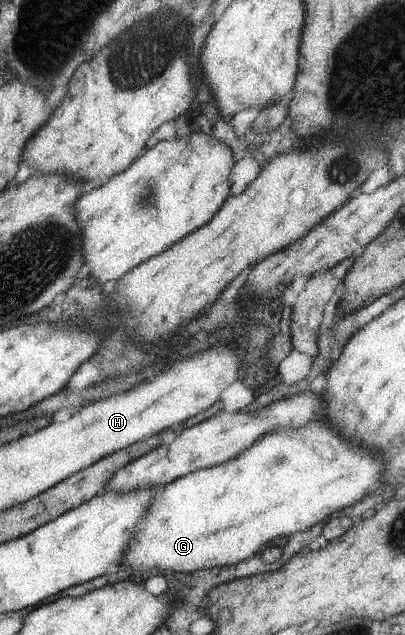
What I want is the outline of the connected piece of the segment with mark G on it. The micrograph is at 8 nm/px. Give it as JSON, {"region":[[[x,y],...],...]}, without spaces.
{"region":[[[308,423],[299,429],[275,429],[255,439],[255,443],[233,457],[233,461],[188,472],[167,483],[163,491],[153,497],[147,517],[139,523],[139,529],[135,529],[135,537],[129,541],[127,551],[123,551],[119,569],[121,565],[135,571],[155,567],[161,571],[187,574],[244,561],[266,545],[304,531],[372,493],[382,483],[383,463],[379,449],[371,449],[369,445],[363,445],[363,441],[355,441],[351,435],[345,437],[326,424]]]}

